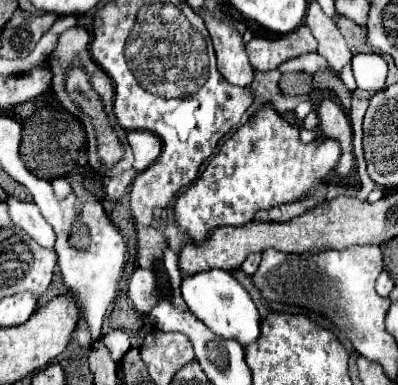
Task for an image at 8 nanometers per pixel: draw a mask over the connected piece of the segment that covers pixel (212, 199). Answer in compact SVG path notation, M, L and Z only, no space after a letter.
M270 106L256 112L256 116L238 128L230 140L224 142L220 152L210 160L208 168L200 174L200 178L186 188L176 202L176 222L188 234L192 242L204 242L208 232L218 226L240 226L252 222L258 210L268 210L272 206L280 206L286 202L294 202L310 192L310 188L324 180L336 166L340 158L340 144L324 138L316 138L310 144L300 142L300 130L290 126L280 114L276 114Z

